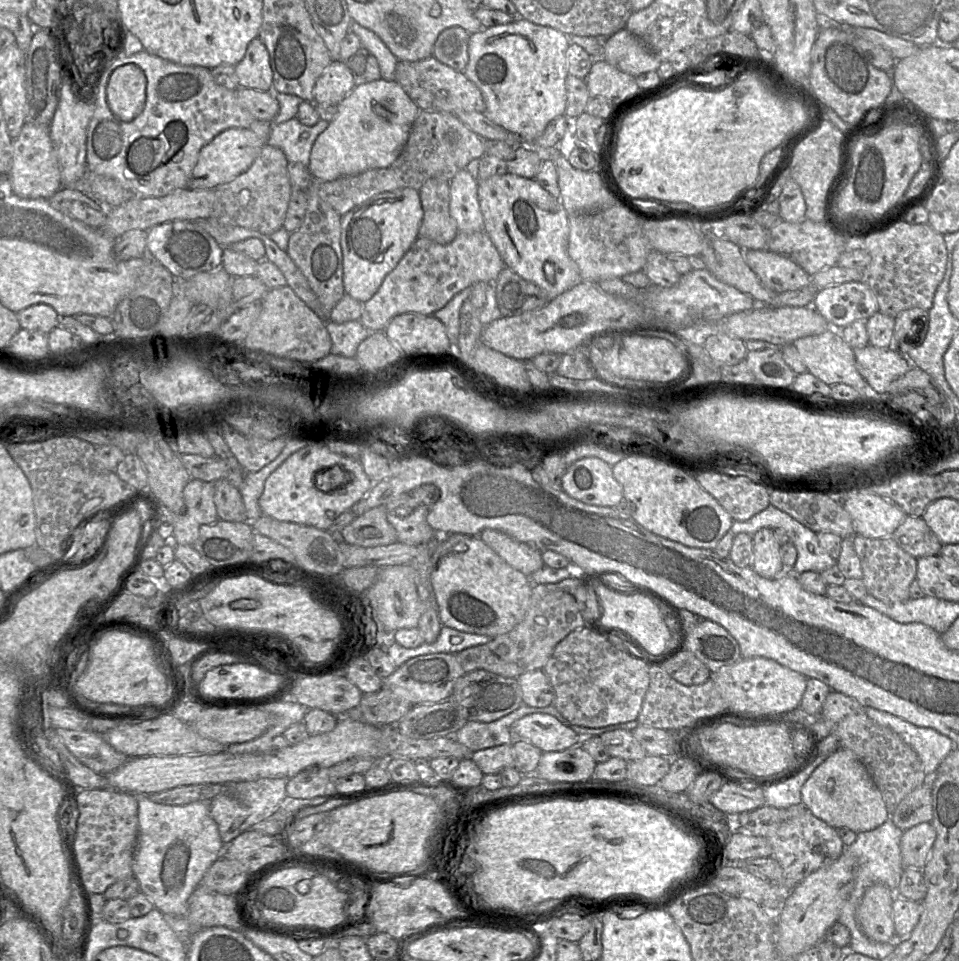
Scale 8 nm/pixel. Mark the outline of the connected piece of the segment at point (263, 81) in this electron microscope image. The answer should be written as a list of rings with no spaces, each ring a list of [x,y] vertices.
[[[258,37],[249,43],[244,58],[234,68],[238,87],[272,91],[273,72],[269,53]]]

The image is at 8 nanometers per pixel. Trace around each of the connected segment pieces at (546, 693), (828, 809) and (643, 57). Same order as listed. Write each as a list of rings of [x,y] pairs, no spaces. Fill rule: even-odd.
[[[543,669],[525,672],[517,680],[522,691],[523,704],[536,708],[552,705],[554,691]]]
[[[840,748],[821,763],[801,788],[801,802],[811,813],[831,827],[848,828],[855,833],[873,830],[889,819],[889,812],[882,794],[870,773],[854,752]]]
[[[622,29],[606,39],[603,59],[620,71],[637,77],[657,71],[661,61],[627,29]]]

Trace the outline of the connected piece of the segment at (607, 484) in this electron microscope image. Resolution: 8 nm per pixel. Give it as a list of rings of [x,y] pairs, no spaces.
[[[597,457],[582,458],[570,465],[562,478],[562,490],[585,504],[614,507],[623,499],[623,487],[615,479],[612,466]]]

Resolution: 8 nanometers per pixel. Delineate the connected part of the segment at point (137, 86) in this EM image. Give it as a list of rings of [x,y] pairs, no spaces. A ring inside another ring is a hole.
[[[129,64],[117,68],[106,89],[111,112],[121,121],[132,121],[144,108],[146,85],[145,74],[138,66]]]

